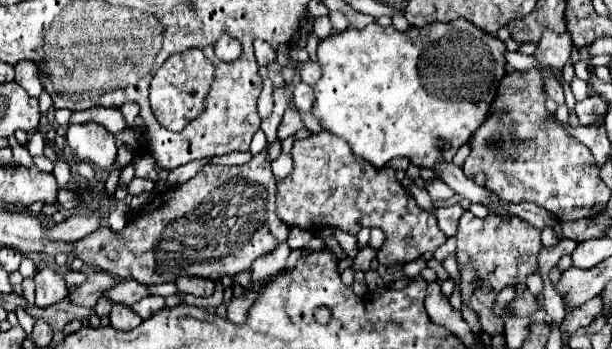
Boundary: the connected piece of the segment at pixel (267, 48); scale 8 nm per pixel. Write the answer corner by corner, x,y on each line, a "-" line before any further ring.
255,40
253,46
255,46
257,62
259,62
261,66
267,66
271,60
275,60
275,50
273,50
273,46
271,46
269,42
265,42
265,40

